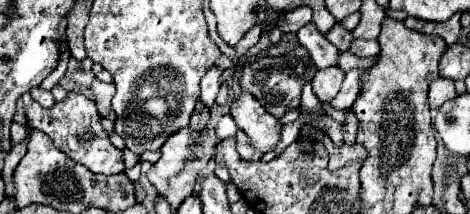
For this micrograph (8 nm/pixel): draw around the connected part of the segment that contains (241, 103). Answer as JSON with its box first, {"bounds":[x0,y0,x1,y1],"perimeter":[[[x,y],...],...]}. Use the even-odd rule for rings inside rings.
{"bounds":[231,93,281,153],"perimeter":[[[241,93],[241,97],[231,103],[231,117],[235,119],[237,127],[249,137],[253,147],[261,153],[273,151],[281,141],[279,121],[273,115],[265,113],[261,103],[249,93]]]}

